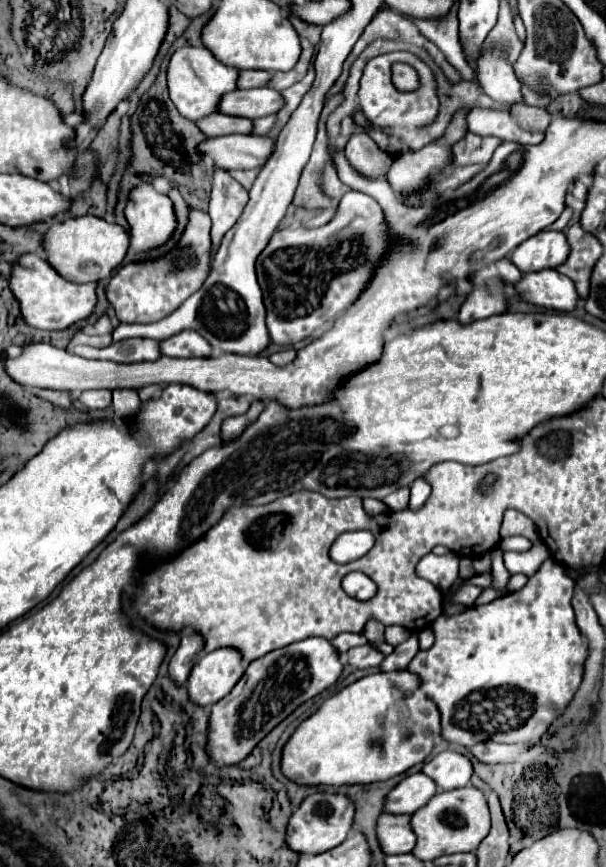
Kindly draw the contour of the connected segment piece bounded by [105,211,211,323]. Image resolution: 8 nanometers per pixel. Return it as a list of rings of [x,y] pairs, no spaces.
[[[191,211],[189,225],[177,247],[157,261],[131,263],[121,267],[105,287],[107,299],[121,323],[153,323],[165,317],[165,311],[175,311],[187,297],[191,297],[207,277],[211,251],[211,219],[207,213]]]

